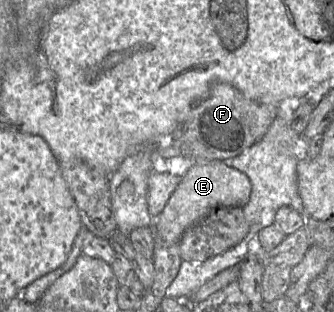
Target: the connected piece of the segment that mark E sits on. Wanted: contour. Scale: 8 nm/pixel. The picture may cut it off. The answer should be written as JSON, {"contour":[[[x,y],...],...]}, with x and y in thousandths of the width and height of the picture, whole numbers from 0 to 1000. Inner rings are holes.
{"contour":[[[593,516],[545,567],[485,679],[461,696],[464,763],[500,785],[536,782],[548,747],[653,663],[731,663],[749,638],[751,580],[740,561],[668,516]]]}

